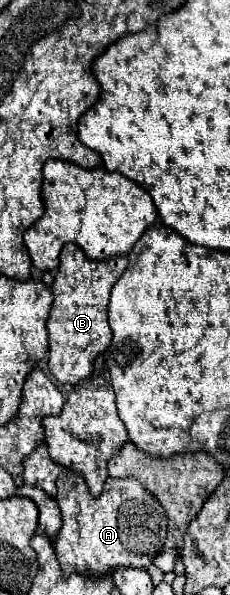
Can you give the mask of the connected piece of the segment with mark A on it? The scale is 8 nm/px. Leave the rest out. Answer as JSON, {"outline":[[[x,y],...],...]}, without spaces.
{"outline":[[[64,471],[58,481],[58,507],[62,511],[62,527],[54,539],[54,551],[58,557],[60,567],[64,569],[66,575],[72,571],[80,575],[110,575],[112,569],[124,565],[124,567],[138,567],[146,569],[152,559],[156,557],[158,549],[162,549],[166,541],[166,531],[168,531],[168,517],[164,507],[158,503],[158,499],[148,493],[136,479],[114,479],[108,477],[104,483],[104,491],[98,497],[92,497],[88,491],[86,481],[76,471]]]}

